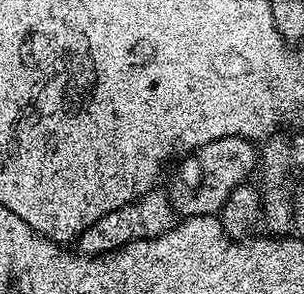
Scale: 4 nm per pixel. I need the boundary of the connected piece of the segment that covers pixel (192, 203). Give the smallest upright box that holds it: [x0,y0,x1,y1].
[167,136,259,217]

